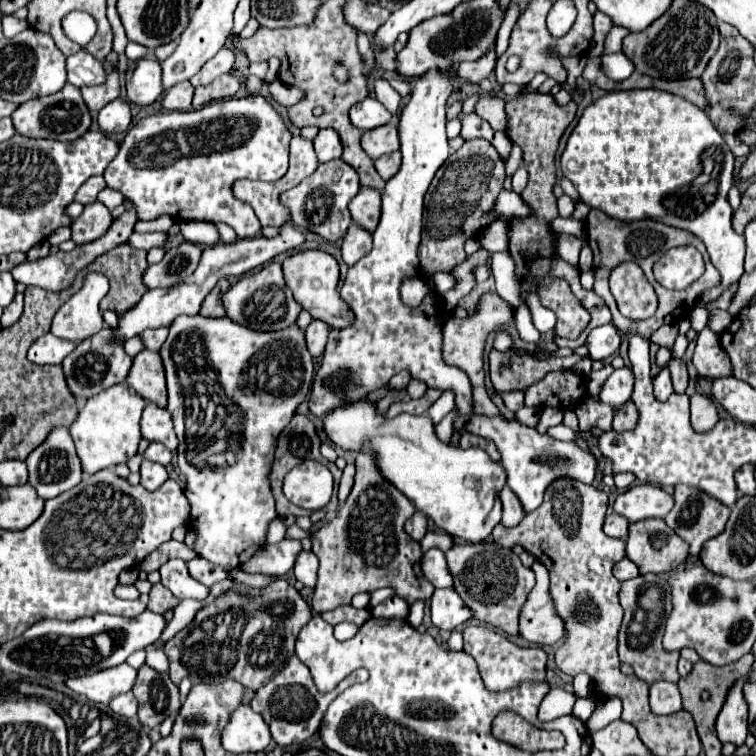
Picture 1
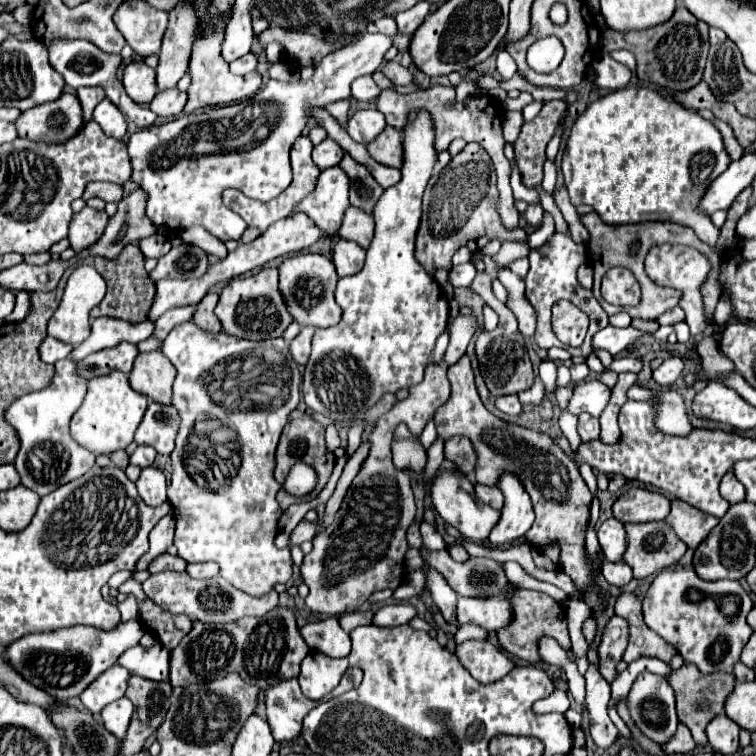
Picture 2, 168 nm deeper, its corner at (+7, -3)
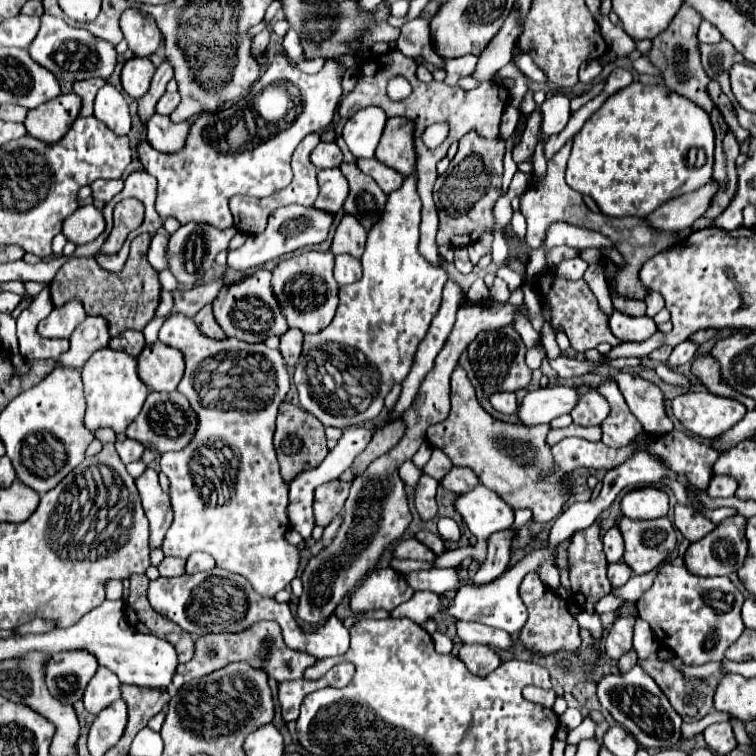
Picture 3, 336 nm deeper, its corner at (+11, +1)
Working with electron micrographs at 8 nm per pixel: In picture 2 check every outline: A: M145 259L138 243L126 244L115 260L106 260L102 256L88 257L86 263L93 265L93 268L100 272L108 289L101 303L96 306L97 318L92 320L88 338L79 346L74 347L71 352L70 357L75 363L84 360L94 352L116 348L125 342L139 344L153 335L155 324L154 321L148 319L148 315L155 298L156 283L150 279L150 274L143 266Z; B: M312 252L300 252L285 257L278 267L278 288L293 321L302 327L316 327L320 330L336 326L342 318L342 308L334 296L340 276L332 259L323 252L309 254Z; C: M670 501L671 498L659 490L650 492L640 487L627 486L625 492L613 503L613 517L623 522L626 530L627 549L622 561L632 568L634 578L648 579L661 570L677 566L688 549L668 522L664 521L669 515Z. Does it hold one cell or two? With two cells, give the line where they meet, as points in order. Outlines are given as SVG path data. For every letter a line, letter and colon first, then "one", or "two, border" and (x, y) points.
A: two, border (97, 318), (107, 316), (127, 322), (140, 322), (148, 319)
B: one
C: two, border (663, 521), (627, 522), (623, 524)

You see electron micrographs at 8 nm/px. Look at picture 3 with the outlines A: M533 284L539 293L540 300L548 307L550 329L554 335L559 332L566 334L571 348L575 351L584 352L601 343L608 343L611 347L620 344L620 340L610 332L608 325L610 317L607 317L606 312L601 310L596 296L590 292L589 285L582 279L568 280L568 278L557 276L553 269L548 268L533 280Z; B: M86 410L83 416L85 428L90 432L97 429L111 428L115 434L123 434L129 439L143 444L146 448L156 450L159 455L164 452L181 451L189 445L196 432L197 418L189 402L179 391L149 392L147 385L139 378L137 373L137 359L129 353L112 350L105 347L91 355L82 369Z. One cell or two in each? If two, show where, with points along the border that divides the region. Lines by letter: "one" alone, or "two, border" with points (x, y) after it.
A: one
B: two, border (149, 392), (142, 403), (141, 409), (126, 427), (126, 431)

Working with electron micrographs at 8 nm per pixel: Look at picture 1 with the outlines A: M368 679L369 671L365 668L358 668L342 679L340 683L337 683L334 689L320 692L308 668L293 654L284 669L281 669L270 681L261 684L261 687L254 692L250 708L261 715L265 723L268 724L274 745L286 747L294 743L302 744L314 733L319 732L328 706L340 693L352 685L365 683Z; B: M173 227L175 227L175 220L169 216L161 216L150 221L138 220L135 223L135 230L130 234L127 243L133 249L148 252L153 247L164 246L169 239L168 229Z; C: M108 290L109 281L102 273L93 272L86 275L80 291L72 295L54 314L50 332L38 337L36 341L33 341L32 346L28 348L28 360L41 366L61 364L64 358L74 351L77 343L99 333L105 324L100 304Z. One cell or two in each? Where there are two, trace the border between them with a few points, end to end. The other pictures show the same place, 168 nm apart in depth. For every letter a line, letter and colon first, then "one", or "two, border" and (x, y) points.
A: one
B: two, border (134, 231), (161, 231), (166, 233)
C: two, border (49, 333), (51, 332), (59, 338), (65, 338), (76, 343)

